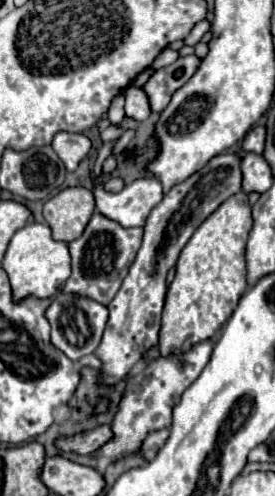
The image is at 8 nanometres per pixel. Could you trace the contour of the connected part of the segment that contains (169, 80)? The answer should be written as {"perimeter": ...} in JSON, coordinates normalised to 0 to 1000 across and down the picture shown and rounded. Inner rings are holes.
{"perimeter":[[[695,109],[673,117],[644,117],[622,133],[600,133],[585,141],[564,141],[564,149],[542,157],[542,165],[520,173],[556,226],[593,226],[607,210],[622,206],[622,194],[636,181],[651,181],[724,137],[731,121]]]}

